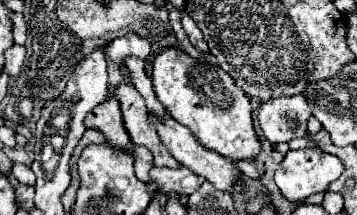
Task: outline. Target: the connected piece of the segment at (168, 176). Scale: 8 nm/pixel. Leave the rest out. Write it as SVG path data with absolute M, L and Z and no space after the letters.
M153 167L153 169L151 169L151 177L153 177L153 181L159 185L159 189L161 189L163 193L175 191L175 193L183 195L185 191L183 191L183 187L181 187L181 181L183 181L187 175L191 175L191 171L185 169L185 167L181 167L181 169L167 169L167 167L159 169L159 167Z

